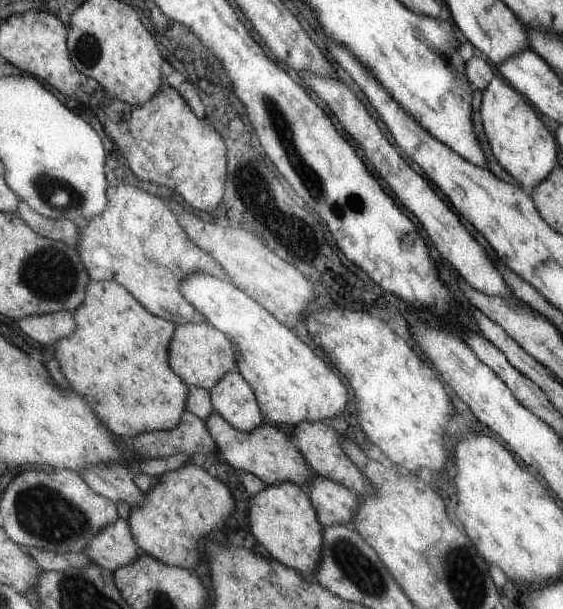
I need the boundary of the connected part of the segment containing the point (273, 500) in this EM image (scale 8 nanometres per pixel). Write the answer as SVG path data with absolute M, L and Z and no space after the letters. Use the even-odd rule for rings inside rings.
M290 481L266 485L265 489L250 497L248 518L252 534L267 548L272 559L297 569L302 576L308 572L315 574L321 566L324 527L306 488Z

